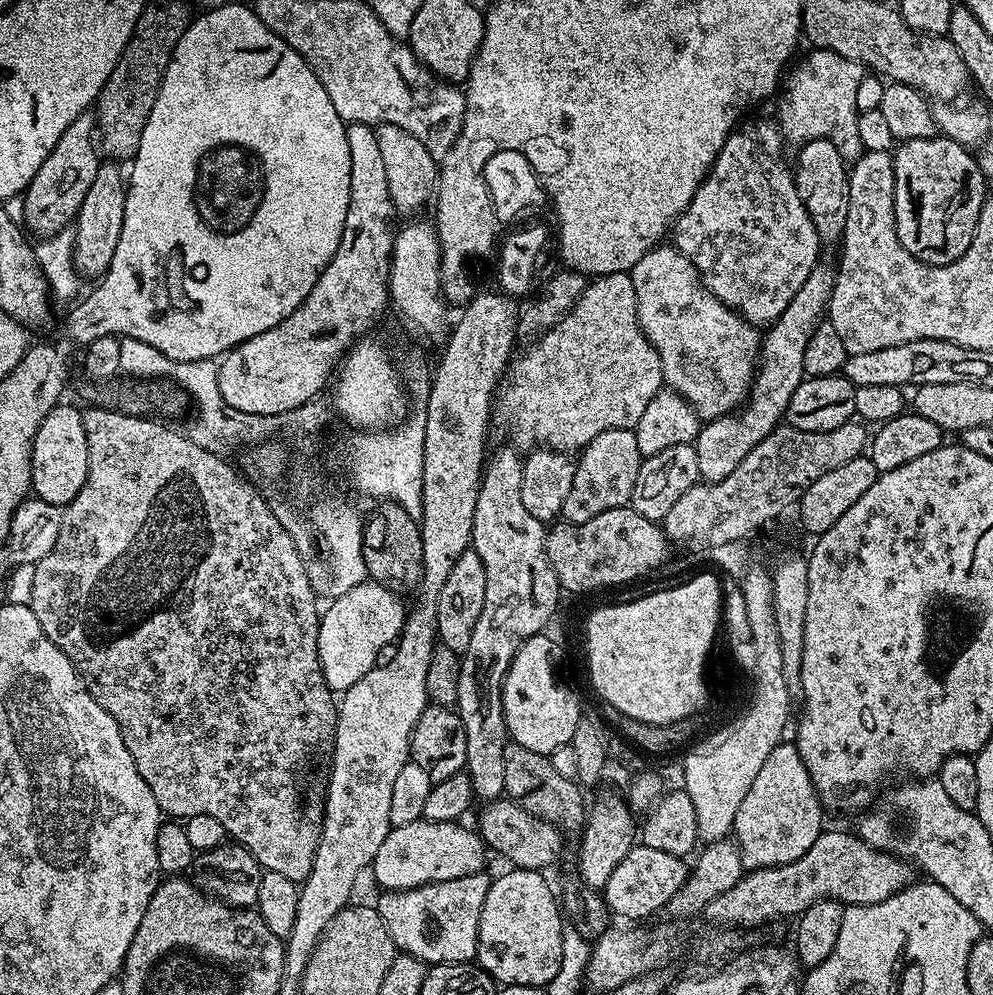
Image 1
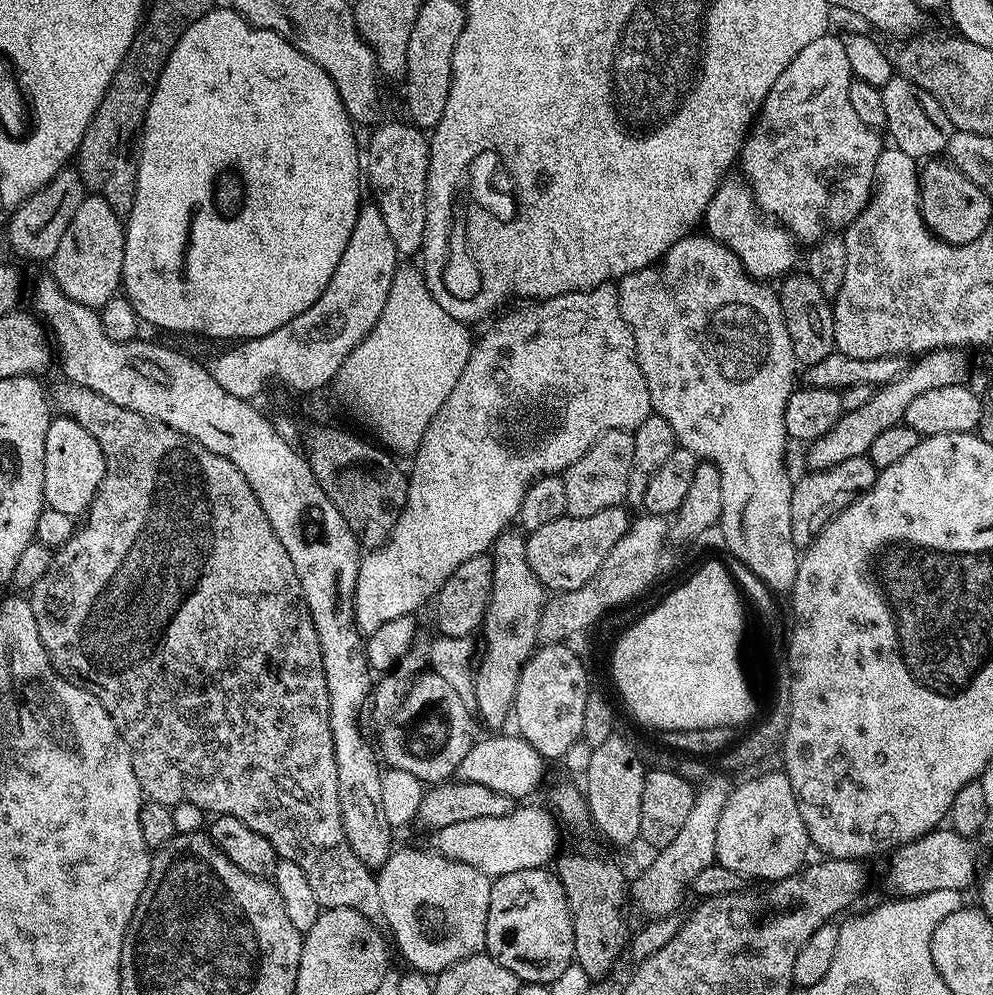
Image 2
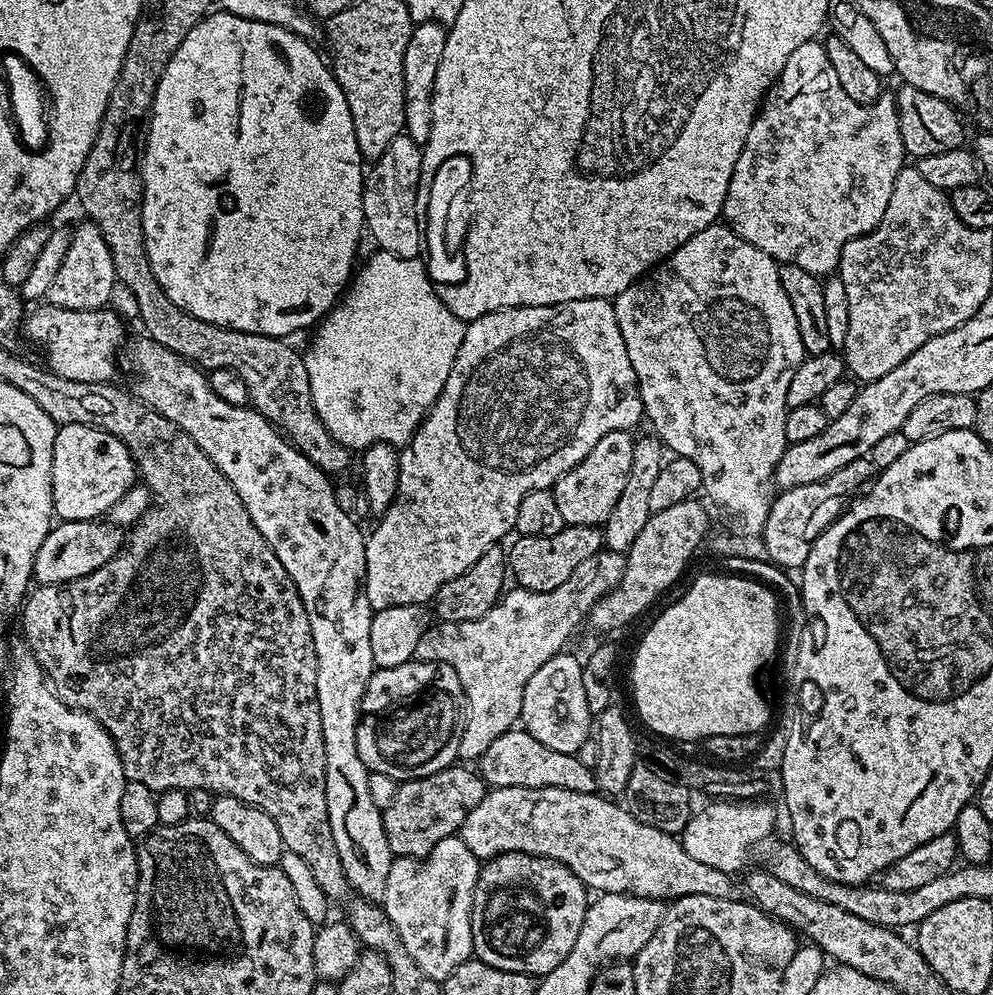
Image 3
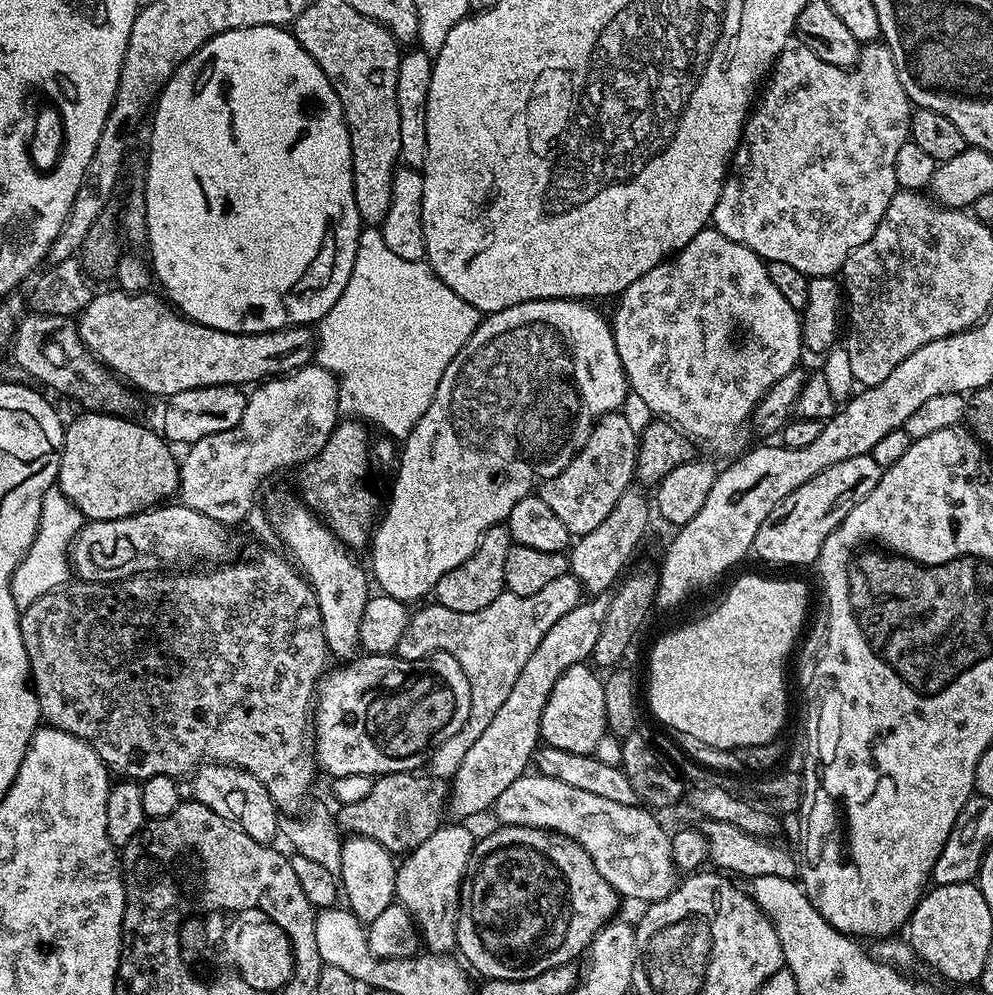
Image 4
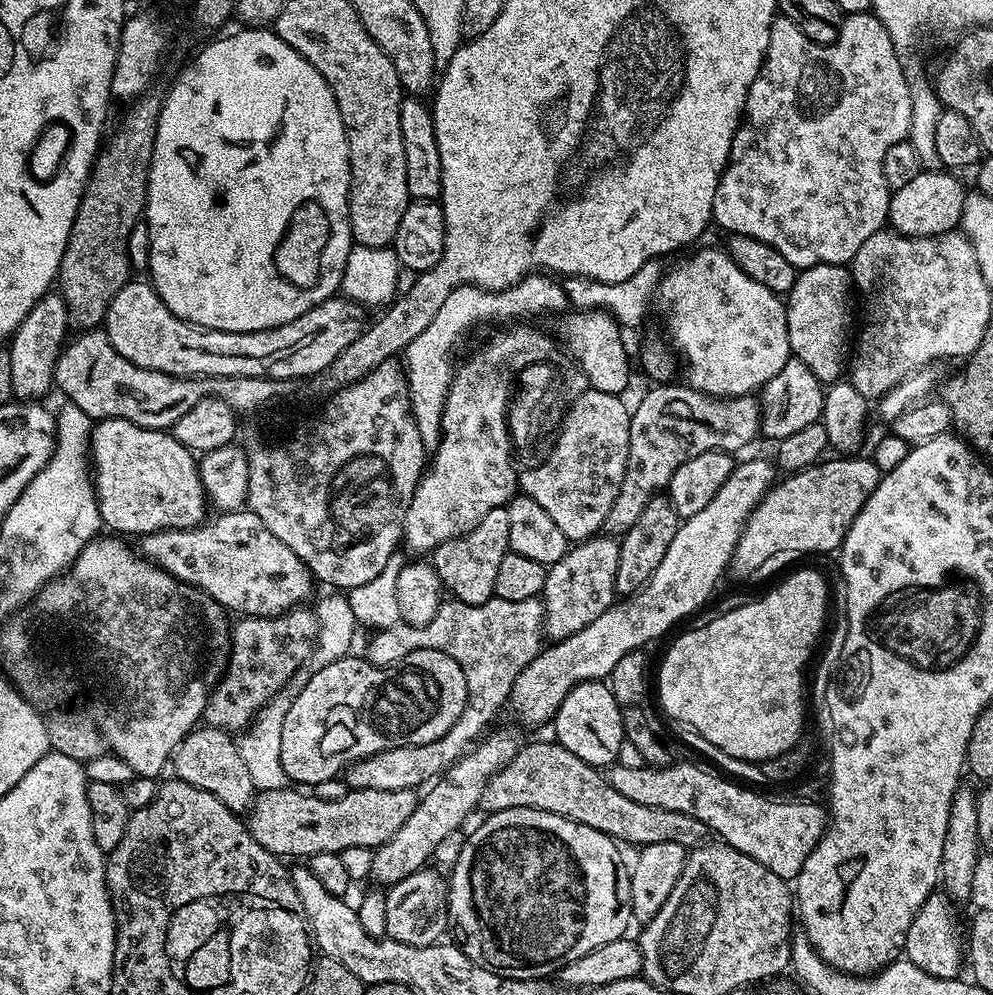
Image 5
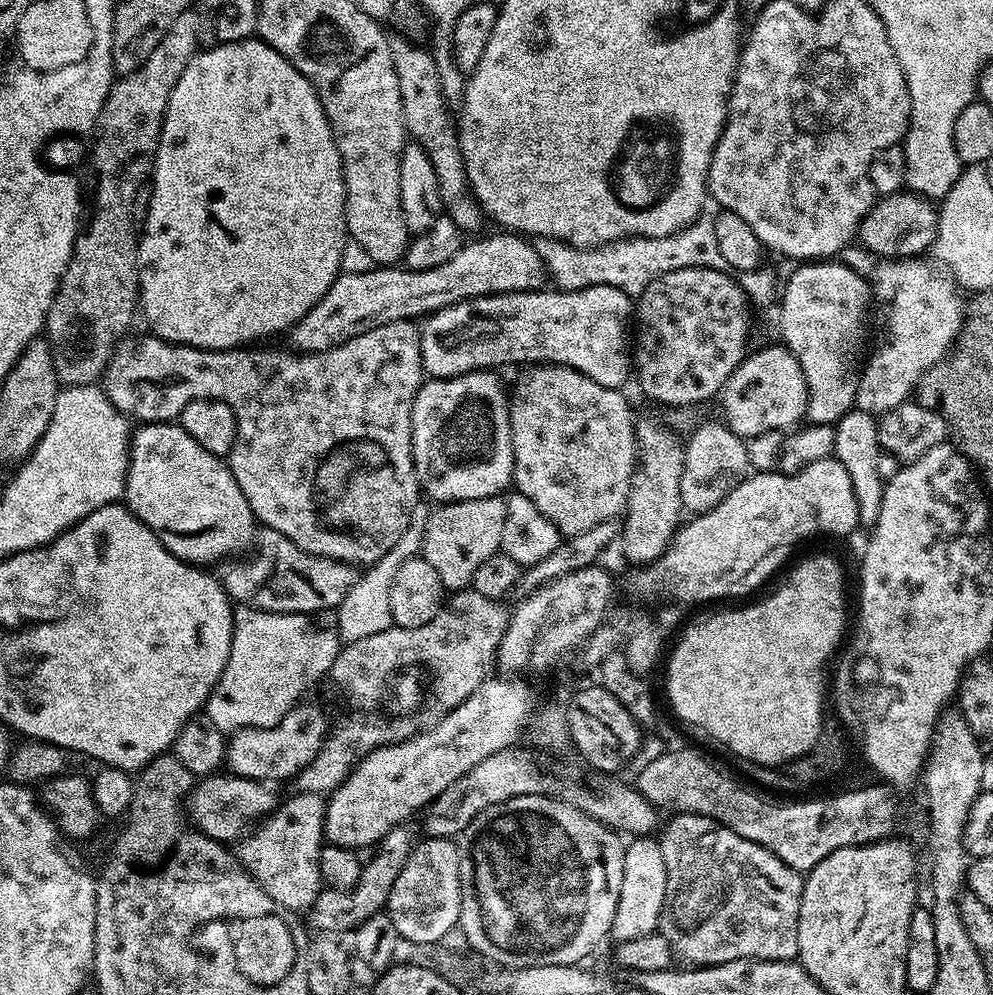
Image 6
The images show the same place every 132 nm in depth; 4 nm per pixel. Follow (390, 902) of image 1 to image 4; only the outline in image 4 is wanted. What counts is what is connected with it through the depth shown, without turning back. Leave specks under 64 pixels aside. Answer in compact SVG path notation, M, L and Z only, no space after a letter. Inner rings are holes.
M450 824L441 825L409 853L396 870L396 900L412 914L425 947L433 955L447 955L455 949L460 886L476 841L476 834L470 829Z

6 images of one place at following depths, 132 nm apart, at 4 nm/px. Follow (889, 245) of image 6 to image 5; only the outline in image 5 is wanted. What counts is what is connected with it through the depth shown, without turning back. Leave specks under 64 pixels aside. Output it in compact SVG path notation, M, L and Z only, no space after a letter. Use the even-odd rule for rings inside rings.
M921 170L918 178L895 189L888 203L888 224L891 231L918 238L957 231L960 228L966 189L956 176L959 175L948 170Z

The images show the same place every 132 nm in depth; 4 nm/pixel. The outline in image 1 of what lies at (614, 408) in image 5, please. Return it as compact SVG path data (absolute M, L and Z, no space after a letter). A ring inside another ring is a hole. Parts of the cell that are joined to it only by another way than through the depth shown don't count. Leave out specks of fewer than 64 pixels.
M615 428L598 434L579 453L574 470L574 482L566 502L562 502L560 516L569 524L590 522L606 510L623 508L634 494L634 482L638 479L641 462L638 438L631 428Z

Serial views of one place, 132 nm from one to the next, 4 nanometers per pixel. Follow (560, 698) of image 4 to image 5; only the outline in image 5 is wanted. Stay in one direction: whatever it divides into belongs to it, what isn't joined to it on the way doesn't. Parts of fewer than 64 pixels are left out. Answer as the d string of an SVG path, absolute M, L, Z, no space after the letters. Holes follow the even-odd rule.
M598 680L582 682L574 686L570 694L566 694L562 706L556 711L554 727L555 743L570 750L570 754L582 758L582 762L592 765L597 770L607 769L616 763L618 750L625 739L622 706L614 698L611 687Z

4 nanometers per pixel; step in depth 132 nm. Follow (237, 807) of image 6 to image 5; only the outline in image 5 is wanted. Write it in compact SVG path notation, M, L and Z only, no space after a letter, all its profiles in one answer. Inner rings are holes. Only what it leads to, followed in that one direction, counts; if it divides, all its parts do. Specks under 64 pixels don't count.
M285 786L278 790L260 792L246 812L248 833L275 856L307 858L323 852L347 853L347 848L381 848L414 814L418 796L411 788L406 790L370 790L353 788L344 797L323 801L304 790Z

